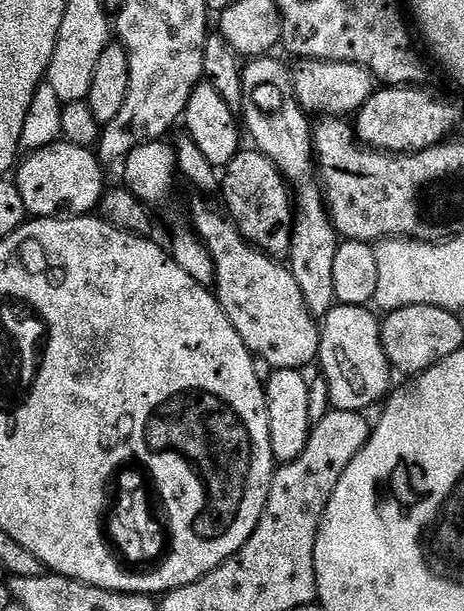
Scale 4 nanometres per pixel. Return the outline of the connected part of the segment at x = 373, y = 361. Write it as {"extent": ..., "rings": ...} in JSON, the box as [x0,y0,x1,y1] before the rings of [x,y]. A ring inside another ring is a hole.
{"extent":[319,303,391,411],"rings":[[[338,303],[320,322],[319,366],[325,372],[325,385],[329,388],[328,404],[334,409],[365,411],[368,405],[380,402],[390,392],[391,366],[383,351],[381,321],[376,312],[369,311],[360,305]]]}

